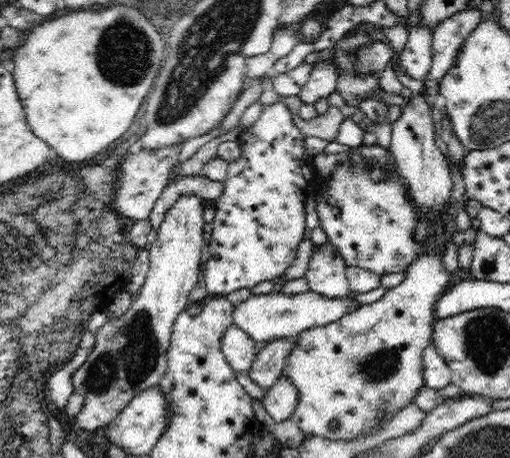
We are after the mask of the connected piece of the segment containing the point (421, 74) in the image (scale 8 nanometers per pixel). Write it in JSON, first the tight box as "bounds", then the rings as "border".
{"bounds":[396,25,432,80],"border":[[[415,25],[408,29],[409,35],[396,66],[412,80],[422,80],[429,73],[432,63],[432,29]]]}

